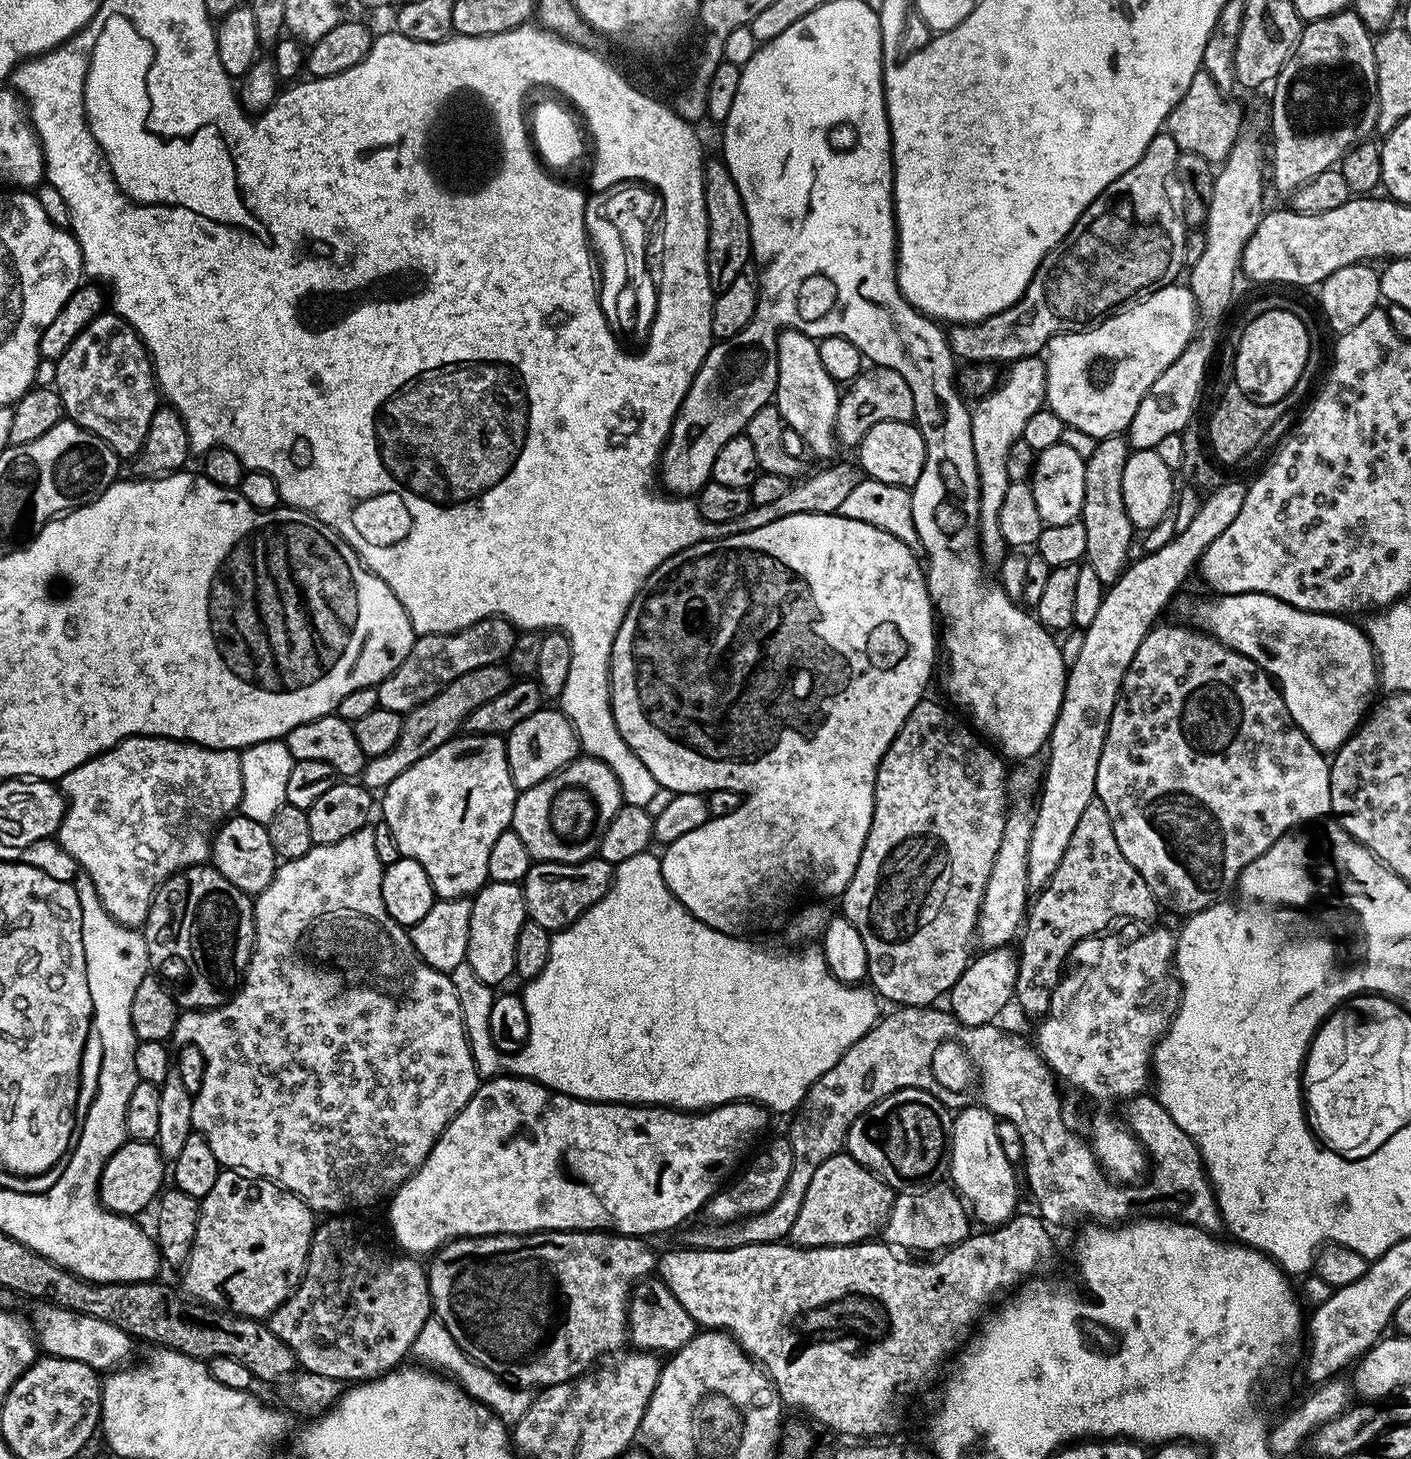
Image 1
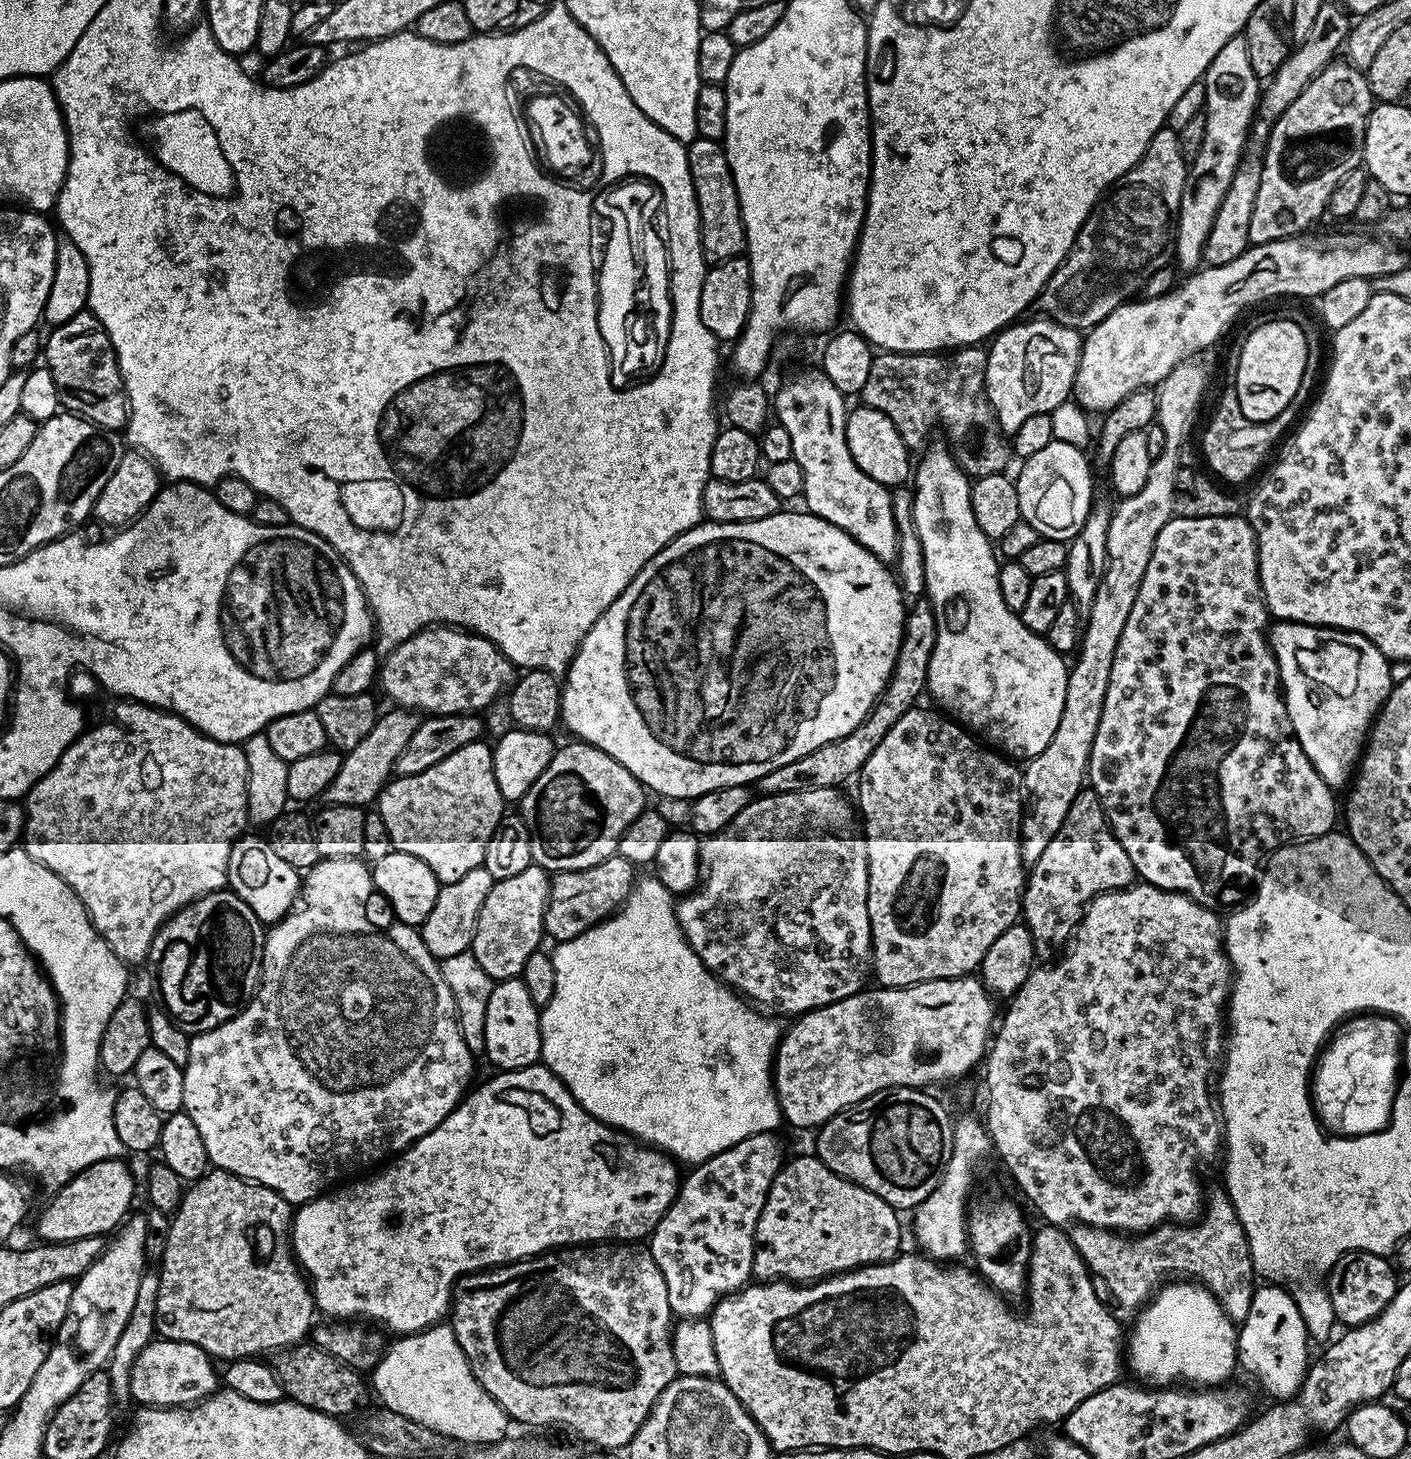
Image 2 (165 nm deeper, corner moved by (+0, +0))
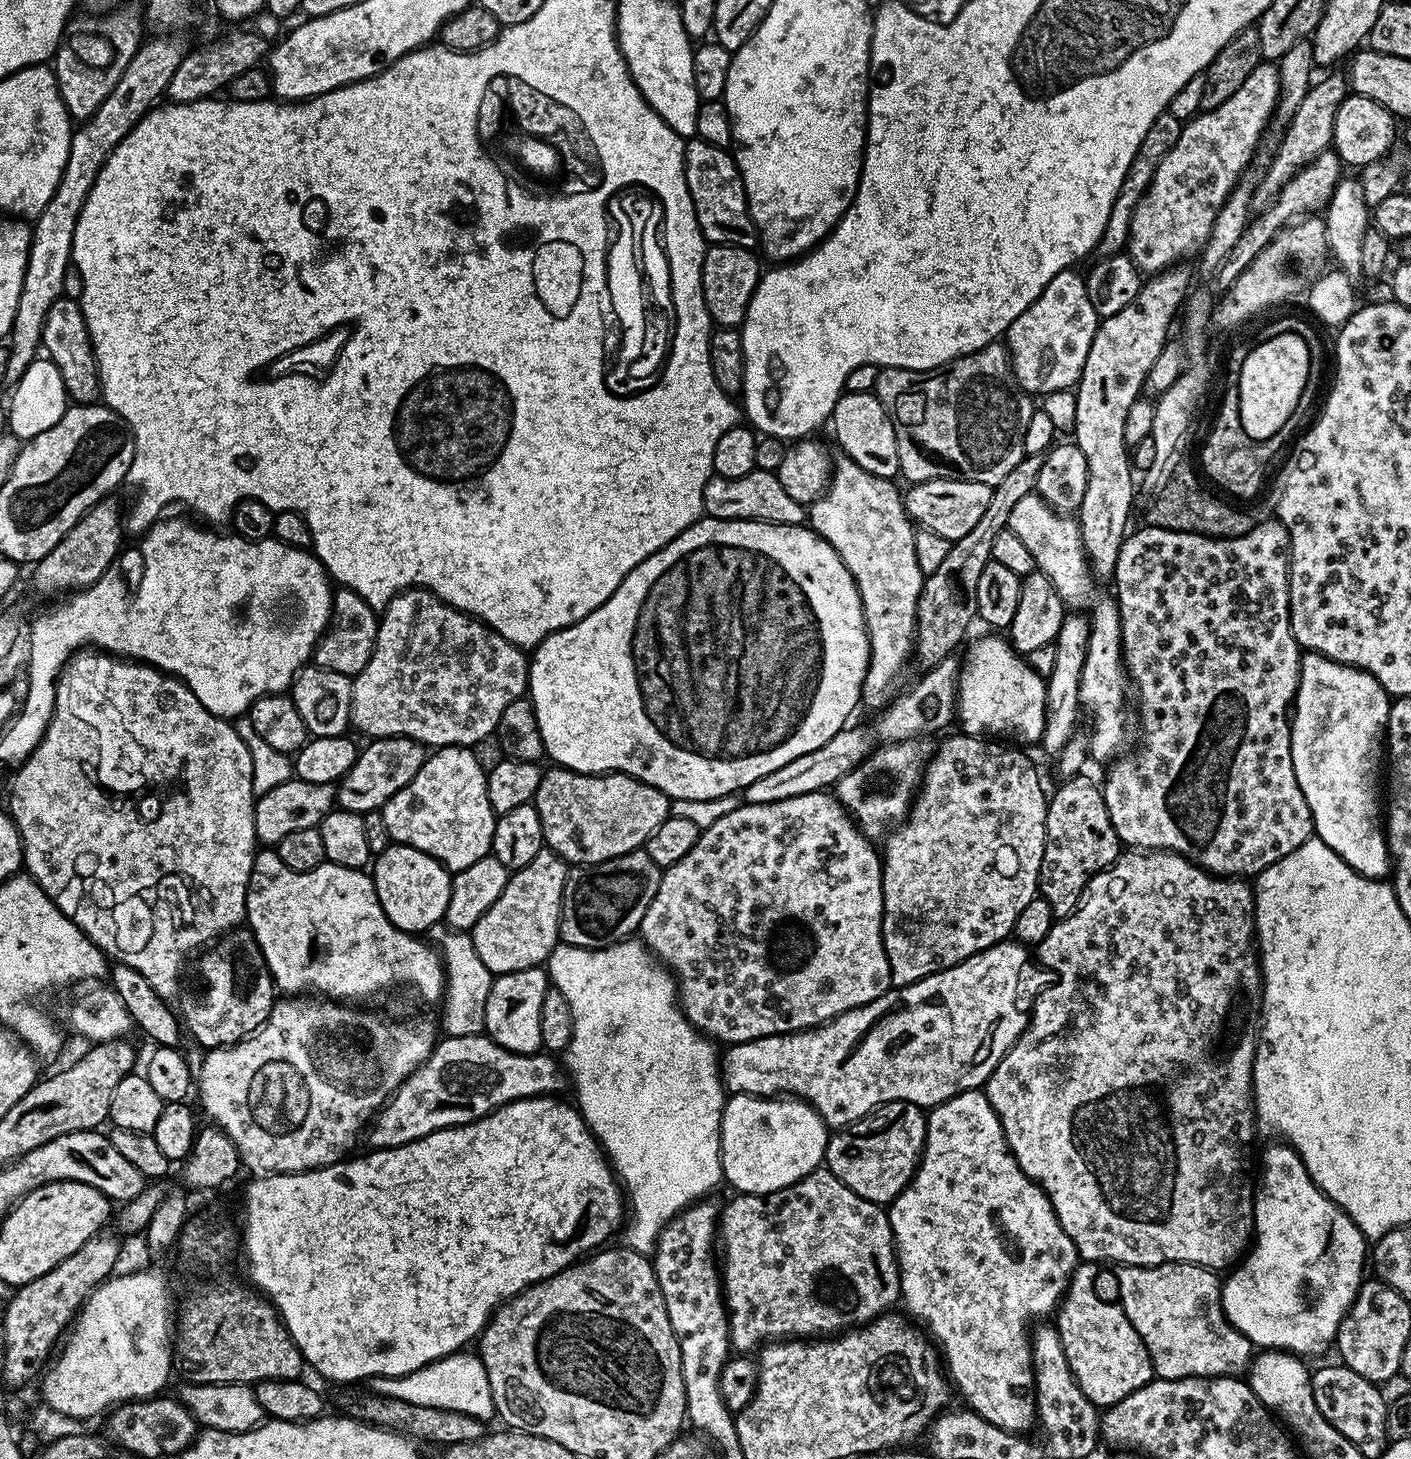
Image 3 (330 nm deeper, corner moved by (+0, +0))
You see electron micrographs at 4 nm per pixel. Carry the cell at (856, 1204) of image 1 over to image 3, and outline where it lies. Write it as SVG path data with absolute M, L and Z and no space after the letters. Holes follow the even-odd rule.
M821 1166L812 1172L806 1178L802 1178L798 1182L794 1182L790 1186L786 1186L782 1190L777 1192L772 1192L768 1196L746 1196L743 1194L733 1195L733 1200L729 1202L725 1208L718 1216L718 1240L722 1245L724 1243L724 1256L722 1252L722 1287L724 1290L724 1302L728 1309L728 1338L731 1347L735 1349L737 1353L740 1354L752 1354L757 1351L765 1343L776 1342L781 1338L812 1338L817 1334L840 1334L845 1330L851 1330L857 1326L867 1325L868 1321L875 1320L877 1316L887 1313L888 1308L892 1303L899 1301L901 1299L900 1295L900 1268L896 1265L896 1243L892 1241L892 1227L888 1221L888 1213L883 1207L874 1202L870 1202L866 1198L862 1198L858 1194L854 1194L854 1190L850 1190L850 1186L846 1186L839 1178L833 1174L833 1172L828 1171L827 1167Z

